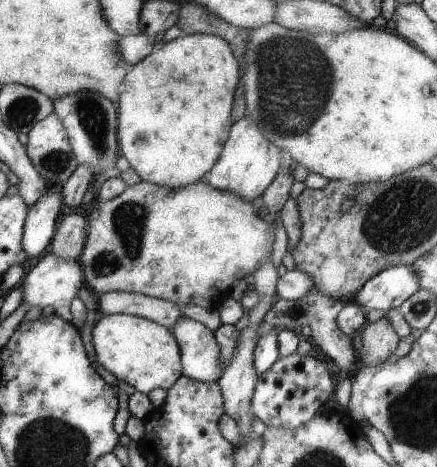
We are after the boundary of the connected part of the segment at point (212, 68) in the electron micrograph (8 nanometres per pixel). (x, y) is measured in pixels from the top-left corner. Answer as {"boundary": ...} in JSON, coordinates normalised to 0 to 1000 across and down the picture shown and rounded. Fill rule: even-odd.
{"boundary":[[[428,73],[423,79],[405,79],[396,88],[362,99],[343,118],[295,148],[281,180],[275,182],[275,214],[270,216],[275,268],[268,272],[268,293],[275,296],[277,330],[295,345],[297,358],[323,377],[323,385],[403,405],[455,390],[469,370],[494,353],[519,306],[524,276],[529,276],[529,225],[538,208],[538,186],[549,182],[549,148],[549,133],[542,131],[540,116],[533,113],[524,90],[494,75],[474,73]]]}

